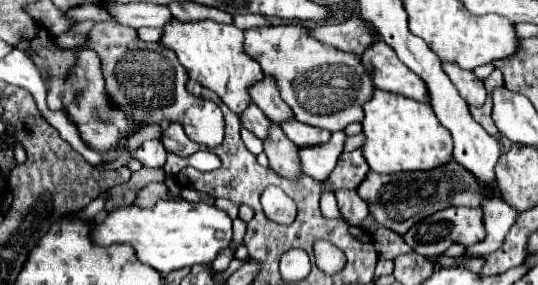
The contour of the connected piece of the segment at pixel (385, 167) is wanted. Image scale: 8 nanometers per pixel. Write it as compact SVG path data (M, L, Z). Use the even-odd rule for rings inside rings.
M375 89L373 97L363 105L363 133L367 137L363 145L365 159L375 173L399 173L399 171L431 171L445 167L453 159L451 133L439 123L429 103L419 103L403 95L393 95Z

